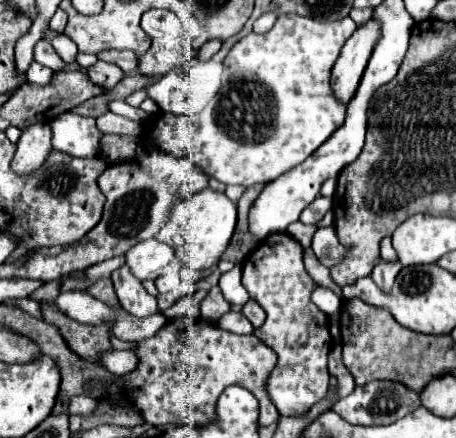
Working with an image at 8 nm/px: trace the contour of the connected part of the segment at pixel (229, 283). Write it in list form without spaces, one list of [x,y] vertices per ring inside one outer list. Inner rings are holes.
[[[235,266],[233,270],[221,274],[219,288],[221,288],[221,292],[229,304],[243,306],[249,300],[249,292],[241,284],[241,266]]]

